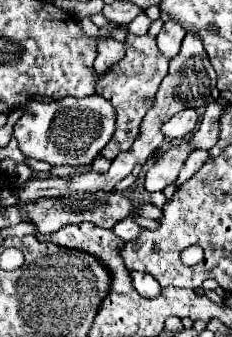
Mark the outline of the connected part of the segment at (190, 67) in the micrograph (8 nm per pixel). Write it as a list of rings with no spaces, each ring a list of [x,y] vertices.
[[[190,31],[186,37],[184,37],[184,43],[182,43],[182,49],[180,53],[170,59],[170,71],[168,75],[164,77],[160,89],[158,89],[158,95],[156,95],[156,105],[148,111],[148,115],[144,117],[142,125],[140,125],[140,133],[136,137],[136,141],[132,143],[130,151],[122,151],[122,155],[118,155],[110,167],[110,171],[106,175],[98,175],[94,171],[90,173],[82,173],[82,175],[74,175],[74,177],[68,177],[68,179],[34,179],[30,177],[20,189],[18,189],[18,195],[20,199],[24,201],[32,201],[32,199],[38,199],[38,197],[64,197],[74,191],[98,191],[98,189],[104,189],[104,191],[112,191],[114,185],[124,179],[126,175],[132,173],[132,169],[136,165],[144,165],[148,161],[148,157],[160,147],[162,143],[162,123],[166,123],[174,113],[182,111],[182,109],[198,109],[198,107],[206,107],[208,103],[212,103],[212,89],[216,87],[216,73],[210,65],[210,59],[202,47],[202,39],[198,39],[198,35],[194,35],[194,31]]]

